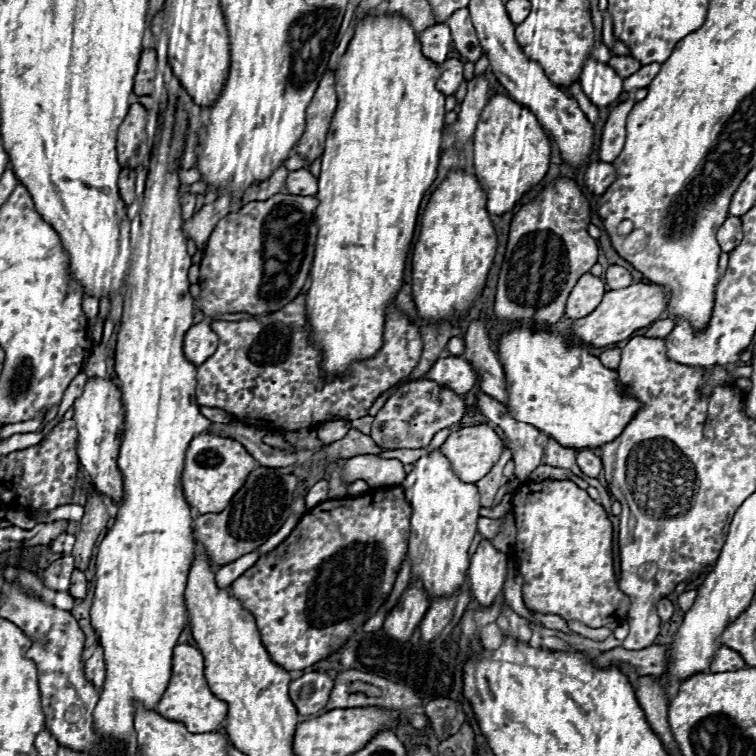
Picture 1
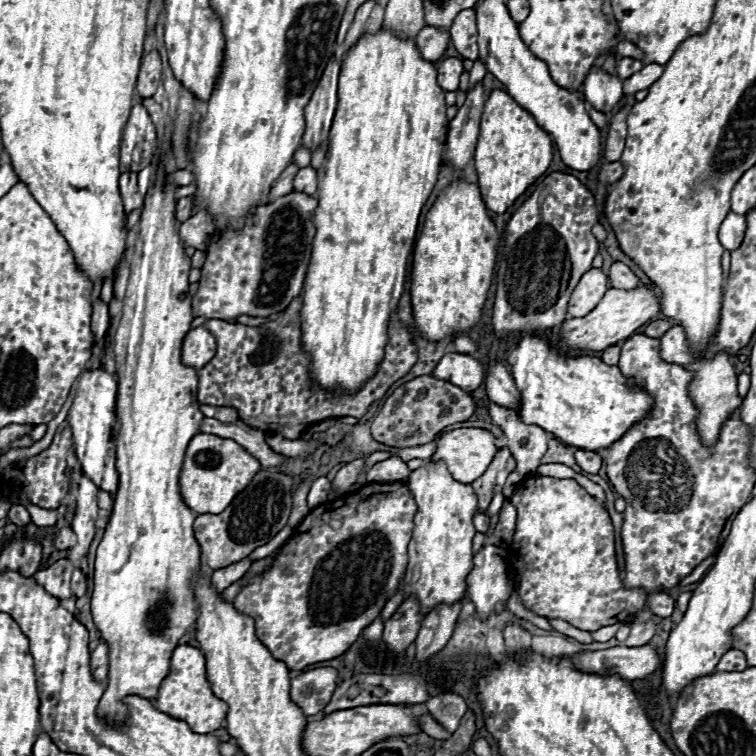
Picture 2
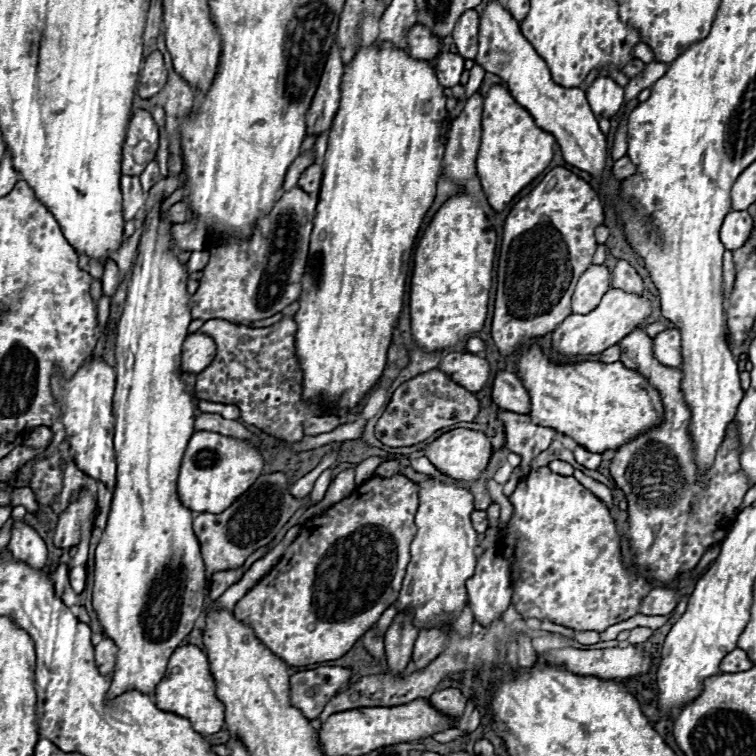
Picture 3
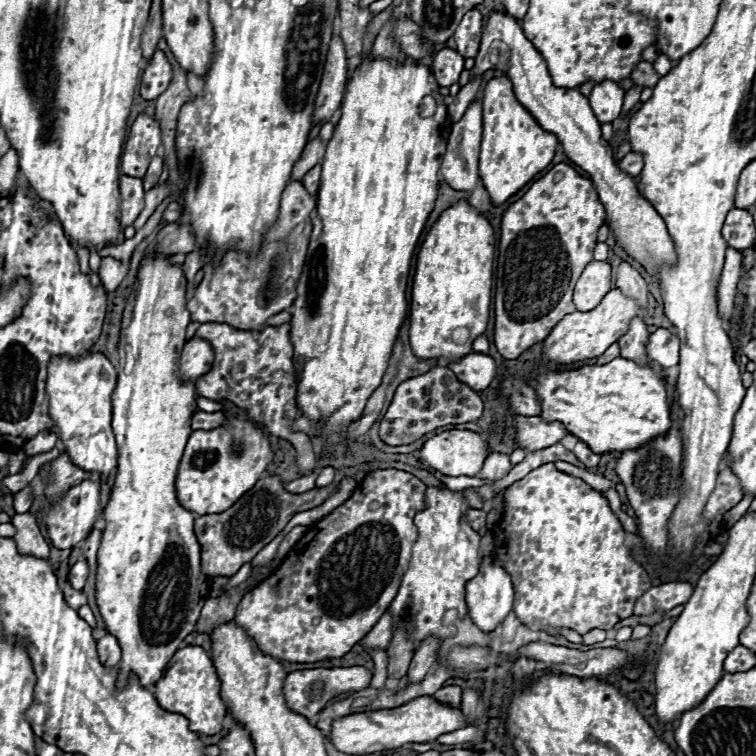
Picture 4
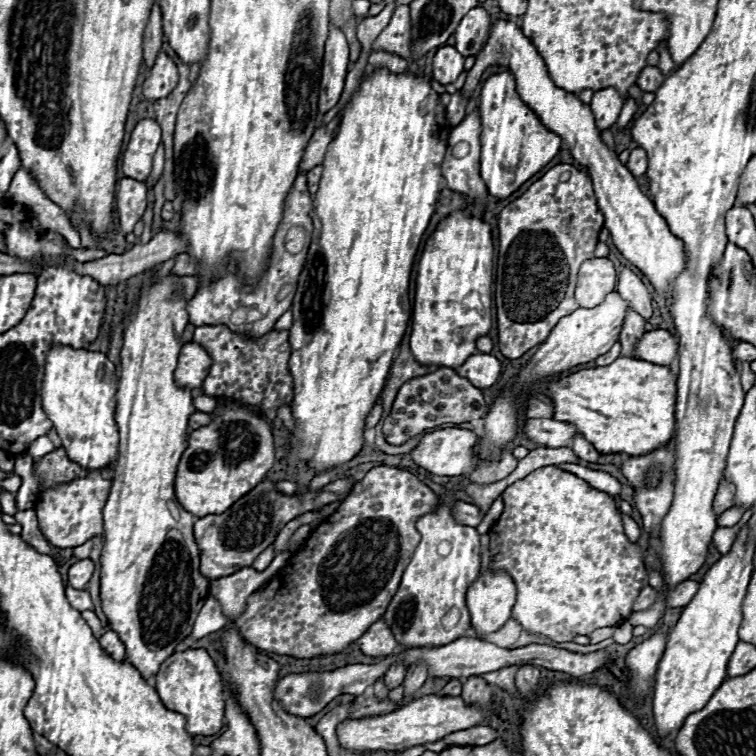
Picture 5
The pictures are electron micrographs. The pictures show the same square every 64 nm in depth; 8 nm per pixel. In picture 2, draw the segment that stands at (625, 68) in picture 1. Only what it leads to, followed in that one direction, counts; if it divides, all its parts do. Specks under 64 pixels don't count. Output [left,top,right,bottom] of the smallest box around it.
[616,58,642,78]

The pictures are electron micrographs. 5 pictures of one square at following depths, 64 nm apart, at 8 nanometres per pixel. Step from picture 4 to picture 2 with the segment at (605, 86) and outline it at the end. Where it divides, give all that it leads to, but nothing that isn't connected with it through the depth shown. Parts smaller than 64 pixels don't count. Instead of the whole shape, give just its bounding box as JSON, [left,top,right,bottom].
[584,68,622,112]

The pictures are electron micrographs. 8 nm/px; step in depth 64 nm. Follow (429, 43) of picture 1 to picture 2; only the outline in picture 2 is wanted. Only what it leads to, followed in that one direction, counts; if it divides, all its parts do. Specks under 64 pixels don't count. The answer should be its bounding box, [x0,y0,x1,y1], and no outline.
[414,26,450,62]

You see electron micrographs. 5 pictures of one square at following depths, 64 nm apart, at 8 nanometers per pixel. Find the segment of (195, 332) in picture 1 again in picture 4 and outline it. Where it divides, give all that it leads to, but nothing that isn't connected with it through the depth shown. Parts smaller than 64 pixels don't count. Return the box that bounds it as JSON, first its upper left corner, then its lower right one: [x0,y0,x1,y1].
[178,338,214,382]

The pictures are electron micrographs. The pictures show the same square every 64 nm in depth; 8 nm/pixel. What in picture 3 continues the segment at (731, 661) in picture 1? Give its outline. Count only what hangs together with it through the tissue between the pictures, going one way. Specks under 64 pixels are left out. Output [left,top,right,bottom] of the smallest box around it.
[720,648,754,672]

